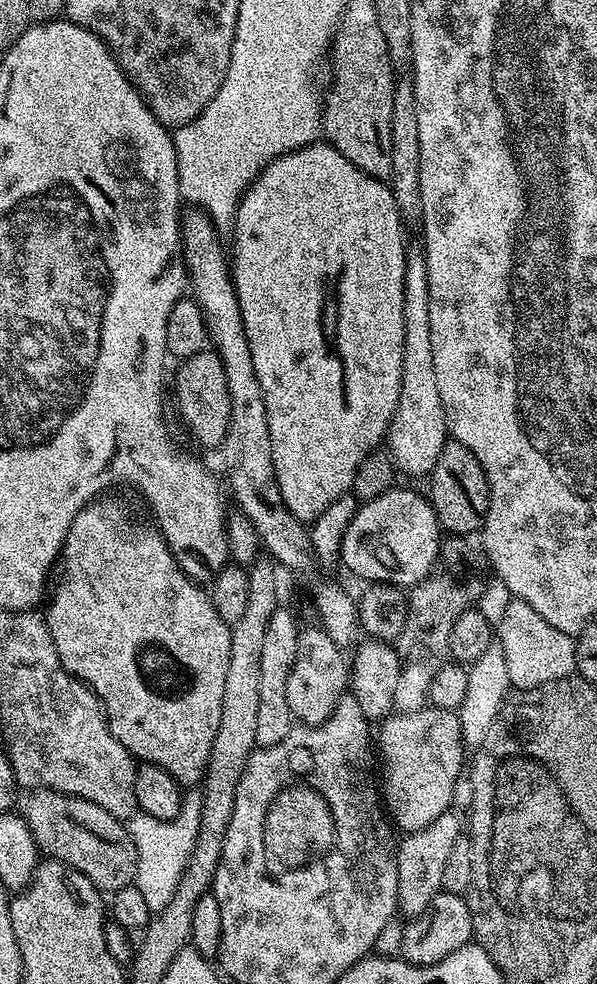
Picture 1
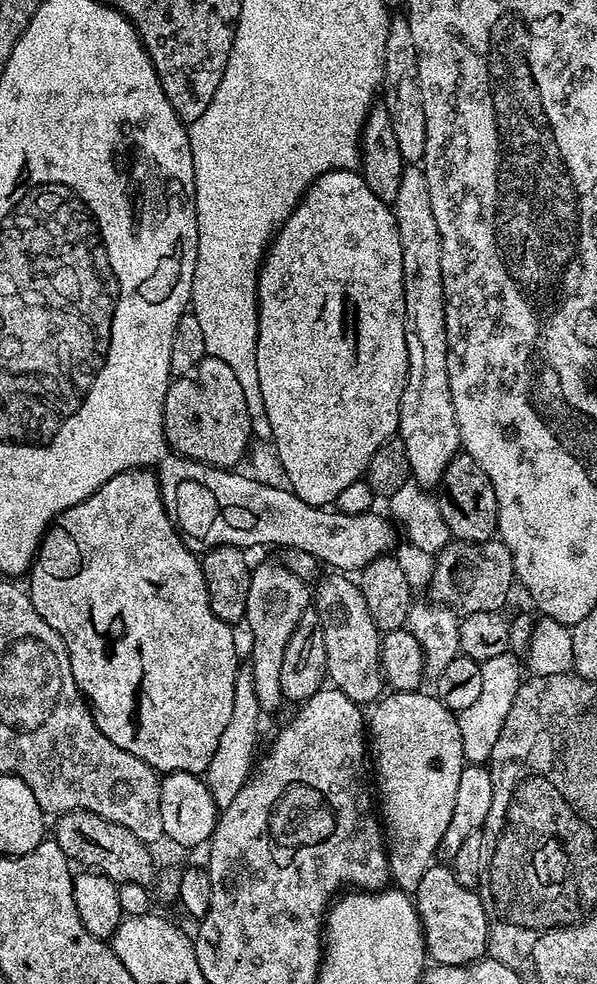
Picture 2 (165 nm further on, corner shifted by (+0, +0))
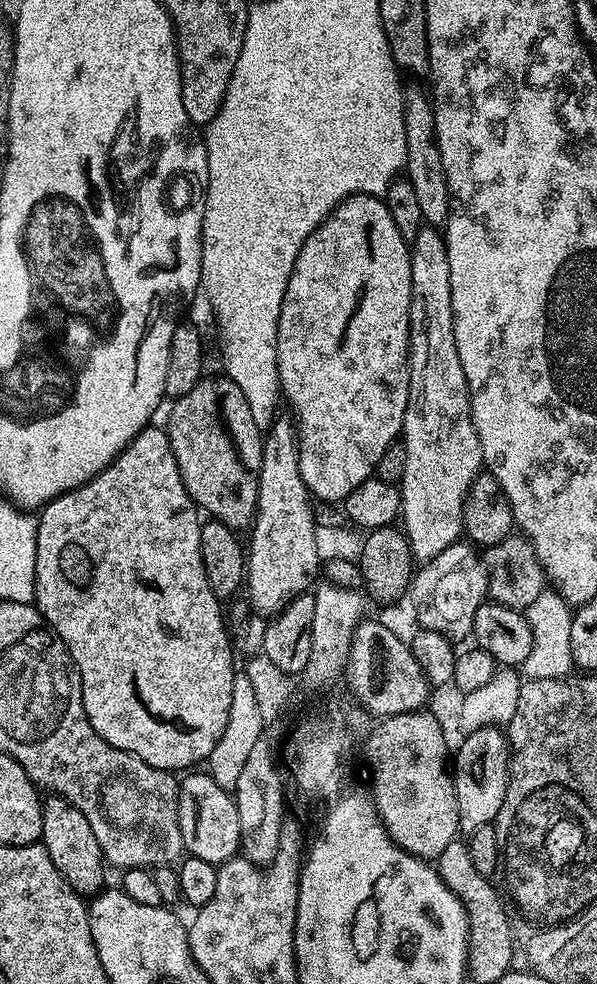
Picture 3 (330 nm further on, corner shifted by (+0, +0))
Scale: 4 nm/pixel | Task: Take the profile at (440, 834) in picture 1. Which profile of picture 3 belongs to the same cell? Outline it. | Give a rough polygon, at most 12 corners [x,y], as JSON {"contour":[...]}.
{"contour":[[479,728],[454,752],[460,832],[502,810],[510,741]]}

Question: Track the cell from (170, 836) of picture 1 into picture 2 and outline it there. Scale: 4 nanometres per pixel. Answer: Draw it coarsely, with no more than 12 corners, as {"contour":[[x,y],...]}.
{"contour":[[251,667],[237,671],[234,711],[206,773],[217,809],[254,768],[262,709]]}

